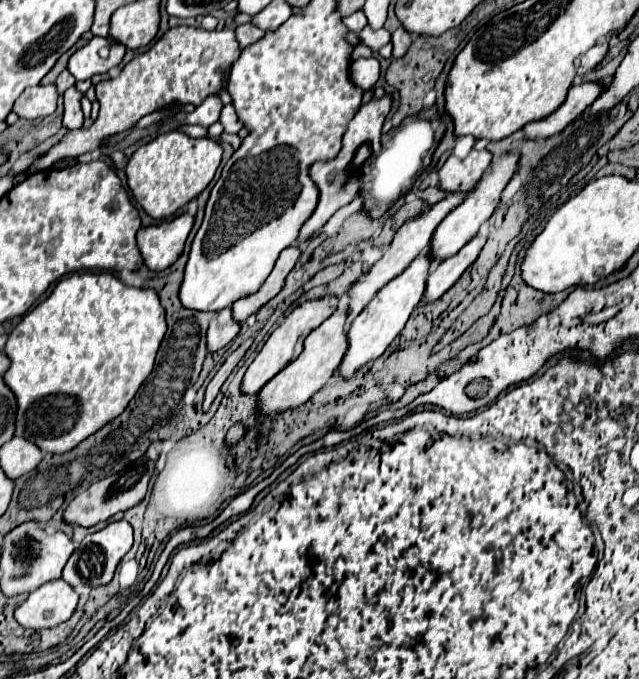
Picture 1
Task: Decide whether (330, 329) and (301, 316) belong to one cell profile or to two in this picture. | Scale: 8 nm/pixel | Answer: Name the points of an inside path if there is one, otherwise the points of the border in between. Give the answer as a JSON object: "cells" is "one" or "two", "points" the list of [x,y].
{"cells":"two","points":[[263,386],[280,371],[283,371],[284,367],[287,367],[300,356],[300,353],[303,351],[303,342],[308,333],[319,327],[337,309]]}

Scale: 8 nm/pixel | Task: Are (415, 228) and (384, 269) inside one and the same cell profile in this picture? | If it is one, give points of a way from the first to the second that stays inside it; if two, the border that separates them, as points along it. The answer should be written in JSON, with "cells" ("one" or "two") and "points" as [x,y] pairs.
{"cells":"one","points":[[395,248]]}

